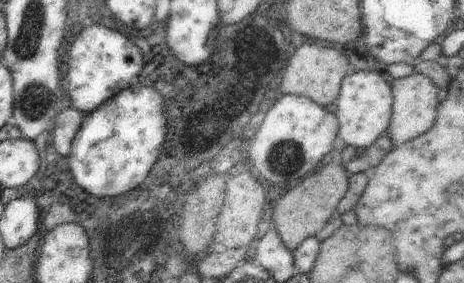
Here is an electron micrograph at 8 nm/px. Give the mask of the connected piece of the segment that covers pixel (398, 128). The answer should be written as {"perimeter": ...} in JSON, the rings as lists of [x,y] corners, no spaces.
{"perimeter":[[[411,73],[403,78],[391,81],[393,91],[393,107],[390,125],[386,130],[387,135],[393,141],[393,148],[413,141],[415,137],[423,135],[425,131],[429,131],[435,122],[436,110],[439,105],[437,86],[430,77],[420,75],[419,73]]]}

